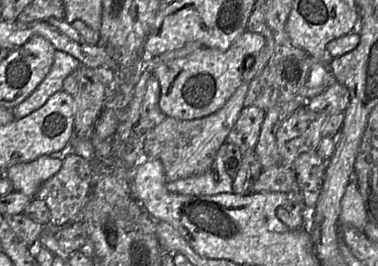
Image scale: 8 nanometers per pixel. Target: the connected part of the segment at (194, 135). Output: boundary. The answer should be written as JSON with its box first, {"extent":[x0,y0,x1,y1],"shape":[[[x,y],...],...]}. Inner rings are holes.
{"extent":[143,80,252,183],"shape":[[[252,80],[249,83],[243,83],[222,108],[209,116],[191,120],[166,117],[147,134],[143,157],[161,161],[167,183],[205,173],[211,167],[221,146],[225,144],[241,111],[247,107],[246,98],[251,82]]]}

